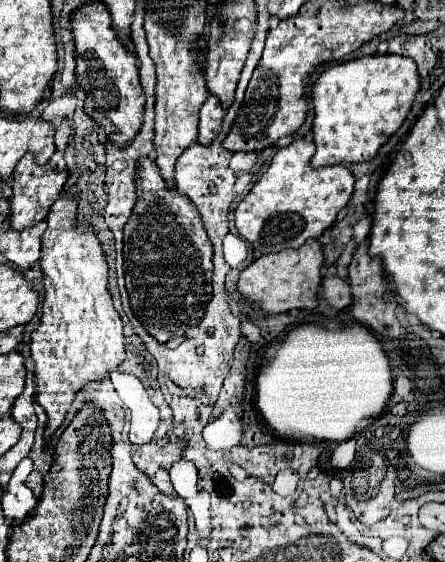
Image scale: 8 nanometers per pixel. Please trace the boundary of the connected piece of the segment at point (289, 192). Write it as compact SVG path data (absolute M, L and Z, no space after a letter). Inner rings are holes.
M297 138L289 146L283 146L273 156L273 162L269 170L257 180L257 184L251 188L251 192L239 202L235 210L235 226L239 234L259 252L281 252L285 248L299 248L309 238L319 238L331 224L335 222L339 210L349 202L353 192L353 174L347 166L323 166L321 170L311 168L311 156L315 154L315 142L307 138Z

